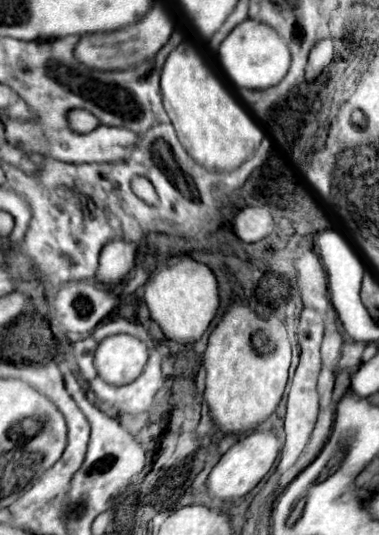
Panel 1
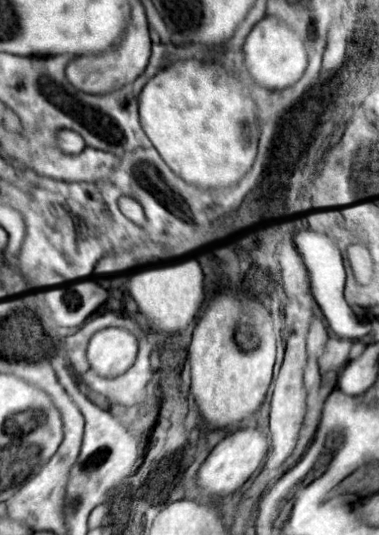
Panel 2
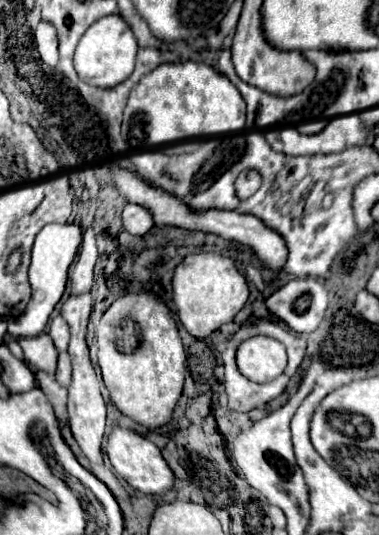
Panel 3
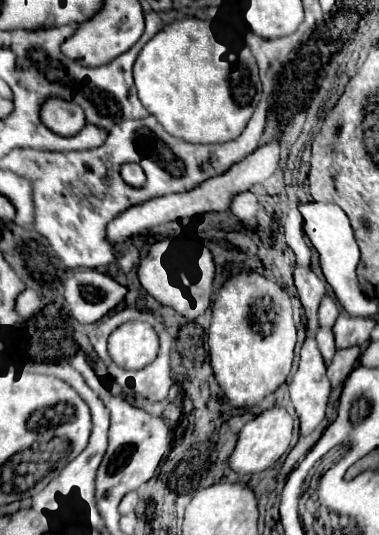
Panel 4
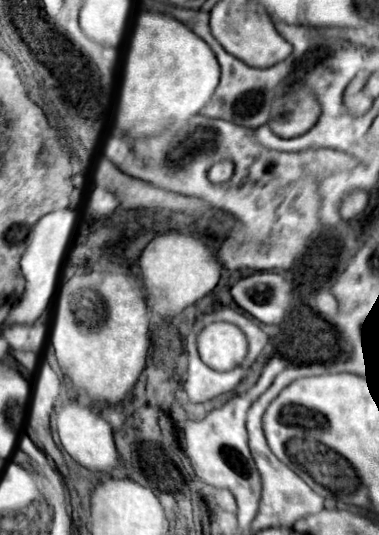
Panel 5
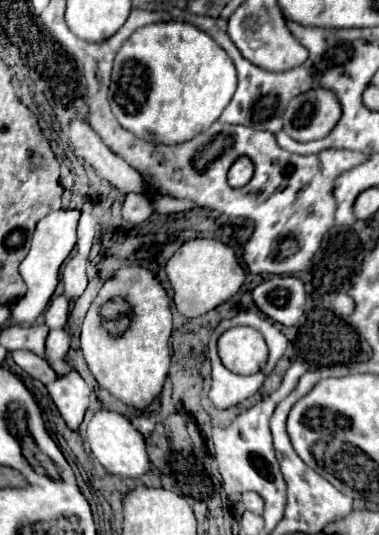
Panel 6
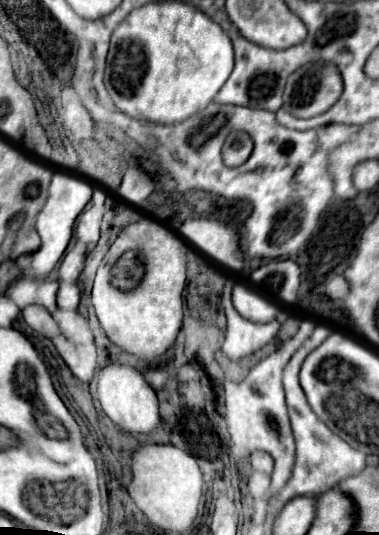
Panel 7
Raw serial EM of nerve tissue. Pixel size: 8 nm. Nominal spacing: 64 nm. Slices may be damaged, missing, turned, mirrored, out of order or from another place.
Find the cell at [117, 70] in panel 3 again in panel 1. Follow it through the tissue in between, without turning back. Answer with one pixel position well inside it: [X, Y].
[252, 59]

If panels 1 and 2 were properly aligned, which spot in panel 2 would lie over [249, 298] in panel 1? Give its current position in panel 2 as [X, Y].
[235, 292]

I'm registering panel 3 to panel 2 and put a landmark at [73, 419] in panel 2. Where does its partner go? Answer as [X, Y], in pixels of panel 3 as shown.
[302, 422]

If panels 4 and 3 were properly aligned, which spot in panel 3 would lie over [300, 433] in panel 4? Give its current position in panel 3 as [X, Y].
[99, 453]

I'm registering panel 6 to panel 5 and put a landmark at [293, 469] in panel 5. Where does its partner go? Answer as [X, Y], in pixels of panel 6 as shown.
[320, 472]

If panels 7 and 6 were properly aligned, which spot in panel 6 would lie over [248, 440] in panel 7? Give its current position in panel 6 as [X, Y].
[238, 479]

